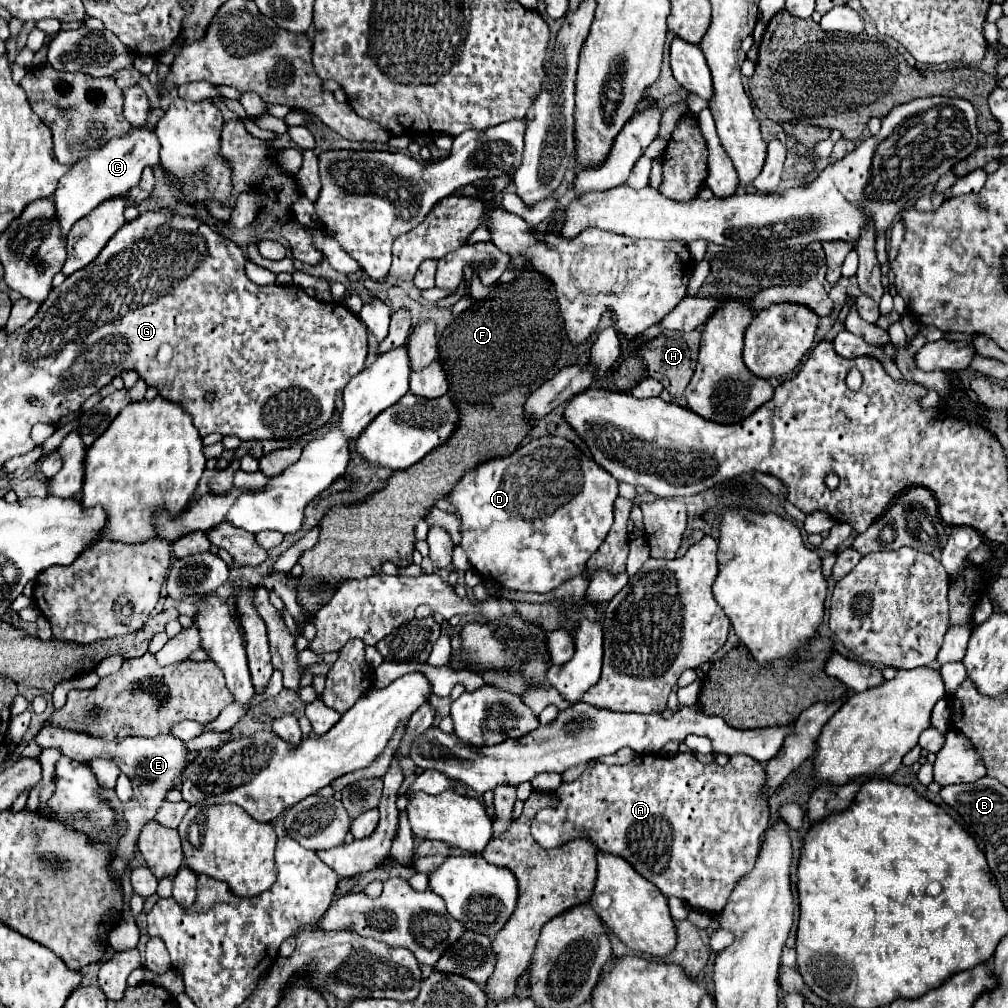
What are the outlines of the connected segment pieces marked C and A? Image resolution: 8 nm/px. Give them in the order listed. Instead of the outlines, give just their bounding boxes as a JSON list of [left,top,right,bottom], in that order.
[[54,127,160,235],[532,753,770,913]]

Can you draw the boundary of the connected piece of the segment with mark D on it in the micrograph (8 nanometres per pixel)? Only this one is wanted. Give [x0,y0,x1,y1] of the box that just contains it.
[446,437,618,593]

